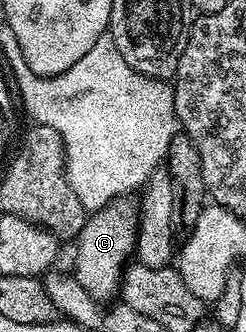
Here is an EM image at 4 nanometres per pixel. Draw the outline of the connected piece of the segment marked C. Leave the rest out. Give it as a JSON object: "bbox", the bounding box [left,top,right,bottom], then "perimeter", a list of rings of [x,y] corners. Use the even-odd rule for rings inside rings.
{"bbox":[73,197,139,301],"perimeter":[[[127,197],[117,198],[105,208],[88,216],[83,231],[75,241],[77,251],[73,276],[79,285],[98,301],[112,300],[118,294],[128,262],[127,257],[131,257],[136,250],[139,213],[136,204],[129,200],[131,199]]]}

